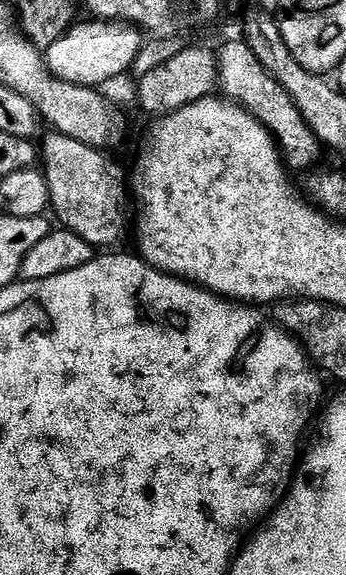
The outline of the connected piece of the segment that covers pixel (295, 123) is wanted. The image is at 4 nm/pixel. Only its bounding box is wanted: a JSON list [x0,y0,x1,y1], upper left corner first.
[218,39,322,170]

